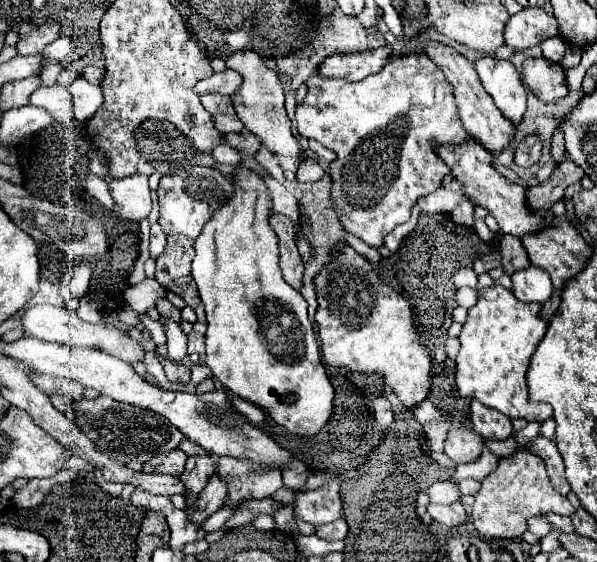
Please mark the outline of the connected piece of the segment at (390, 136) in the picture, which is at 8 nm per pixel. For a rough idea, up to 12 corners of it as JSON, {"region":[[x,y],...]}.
{"region":[[423,54],[307,78],[339,222],[377,248],[471,140]]}

